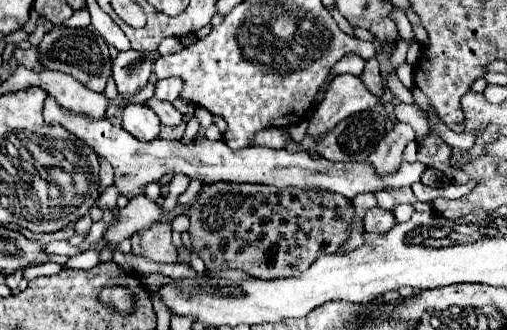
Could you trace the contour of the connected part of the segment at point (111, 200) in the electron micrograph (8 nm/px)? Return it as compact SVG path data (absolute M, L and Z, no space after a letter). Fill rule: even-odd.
M51 95L45 101L43 109L45 121L47 123L59 123L65 129L69 129L73 135L83 139L87 145L95 149L95 153L103 159L107 159L113 165L115 171L115 185L107 187L101 193L99 205L101 209L115 209L119 195L133 199L143 193L143 189L149 183L159 181L163 175L173 173L173 175L187 175L189 179L199 179L203 185L205 183L215 183L215 181L231 181L231 183L261 183L261 185L273 185L279 189L285 187L299 187L303 191L311 189L321 189L321 191L333 191L341 193L347 199L353 199L359 193L375 193L383 189L395 189L395 187L409 187L421 179L425 173L427 165L413 161L401 161L399 169L389 175L377 175L375 167L371 161L361 161L361 163L331 163L327 159L313 159L307 151L285 151L285 149L267 149L259 145L251 145L245 149L233 151L227 147L223 141L209 141L209 139L199 139L191 143L183 141L163 141L155 139L153 143L141 143L133 139L123 127L113 125L109 119L87 119L81 113L73 113L69 109L63 109Z

